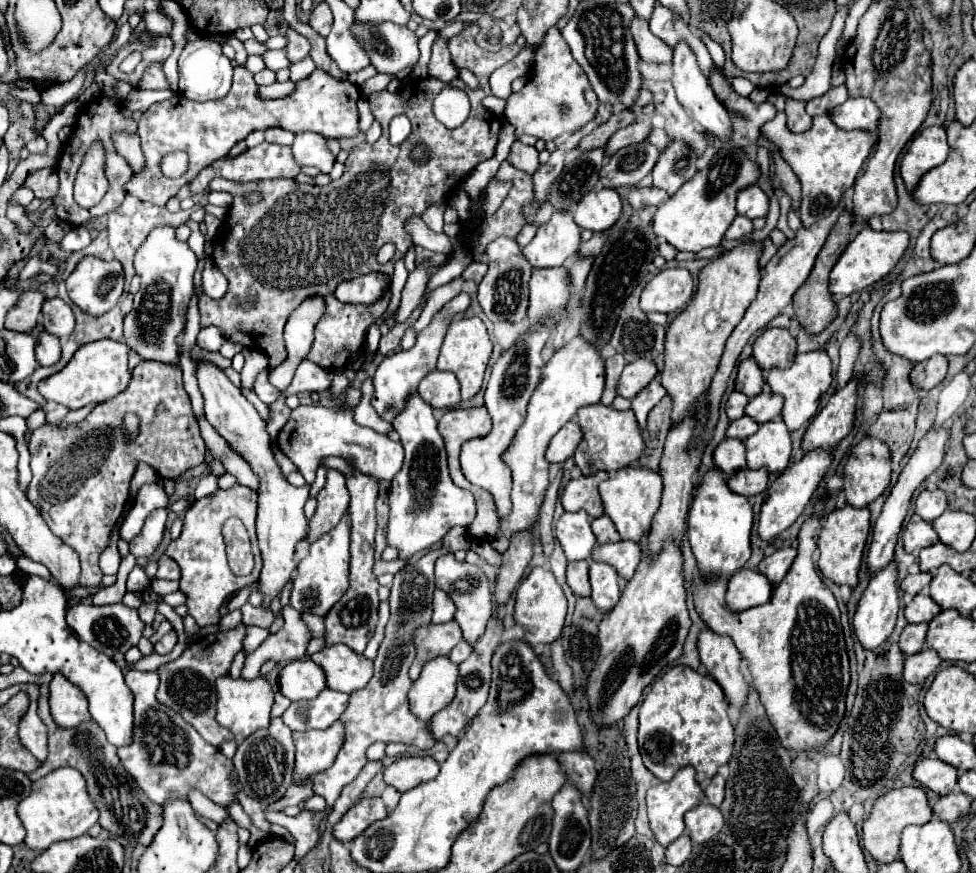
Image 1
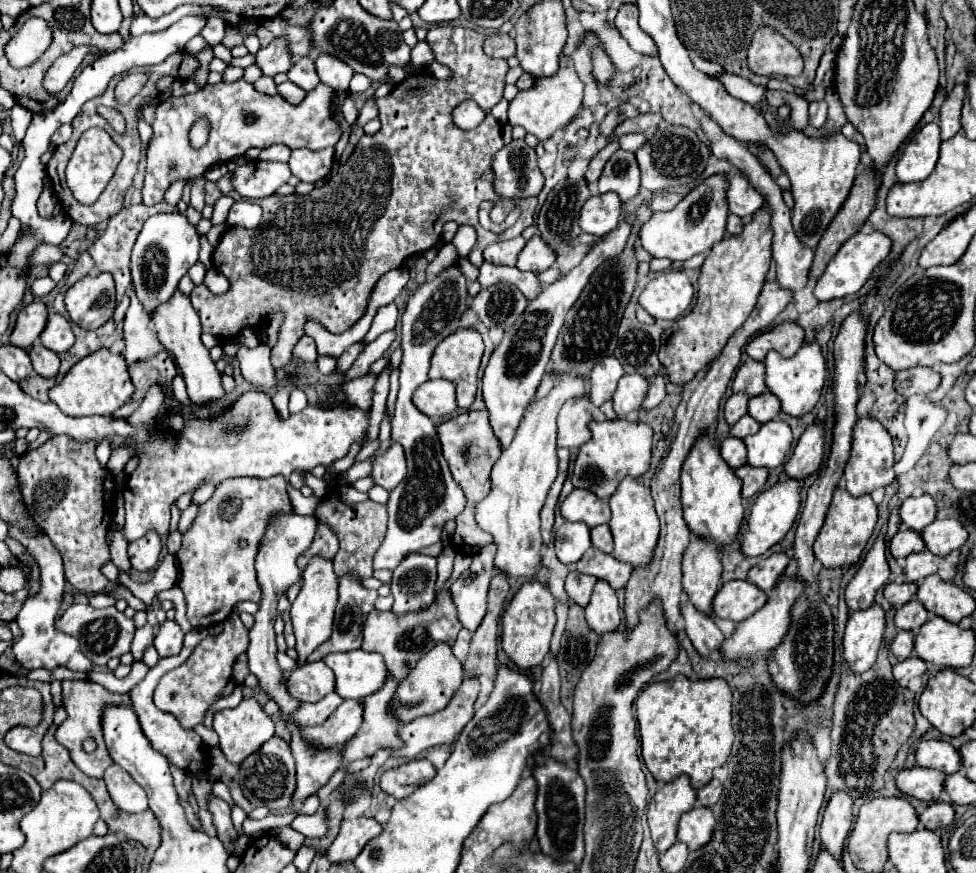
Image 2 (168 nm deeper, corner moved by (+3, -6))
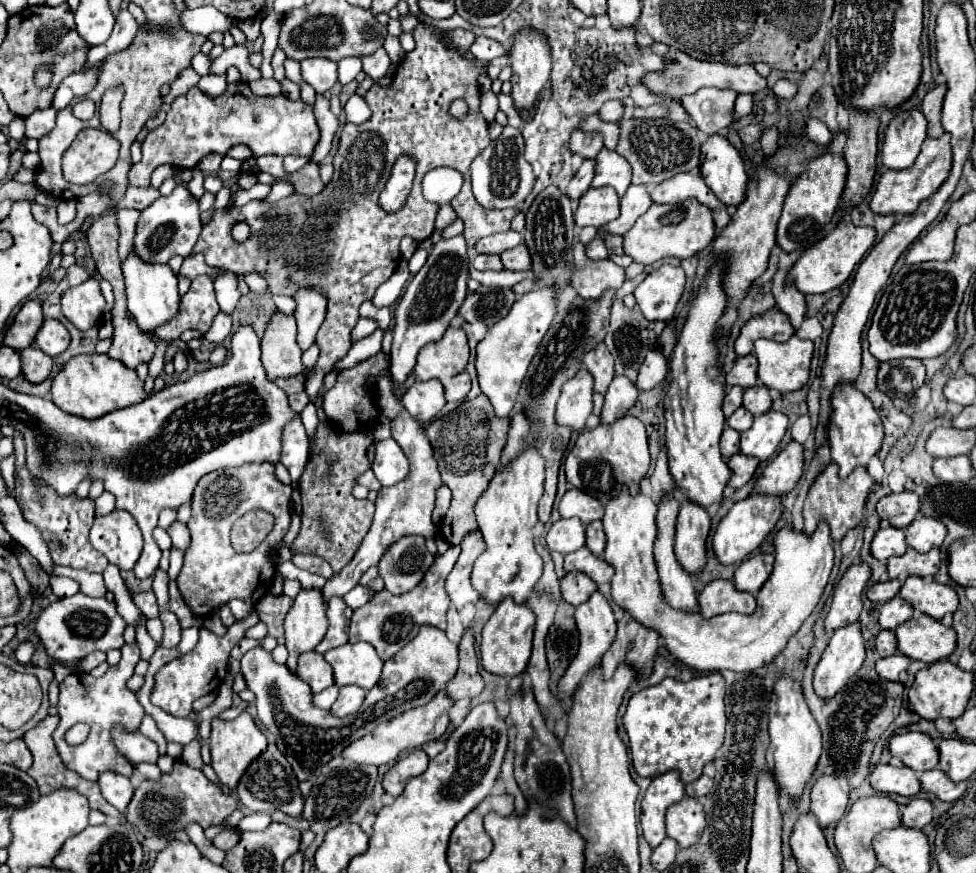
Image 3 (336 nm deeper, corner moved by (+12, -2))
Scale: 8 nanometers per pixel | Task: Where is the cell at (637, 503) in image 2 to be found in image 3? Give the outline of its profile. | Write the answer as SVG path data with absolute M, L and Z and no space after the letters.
M624 488L620 496L616 496L616 500L610 500L606 504L602 524L606 532L604 560L616 568L616 574L612 578L614 602L620 608L628 610L642 624L656 628L660 636L664 636L666 648L678 660L696 670L748 672L772 662L818 604L834 564L830 528L826 522L820 522L810 538L806 534L792 532L792 528L784 528L774 538L776 562L770 578L756 596L756 612L728 612L708 620L698 612L684 614L672 610L664 600L654 562L654 540L658 534L656 506L646 494L638 492L636 496L632 496L628 488Z

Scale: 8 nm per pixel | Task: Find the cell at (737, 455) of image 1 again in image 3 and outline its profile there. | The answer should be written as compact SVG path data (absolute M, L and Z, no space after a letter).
M726 426L724 432L722 432L722 438L720 438L720 452L722 452L724 460L728 460L730 456L738 454L738 450L740 450L738 440L740 440L740 434L736 430L732 430L732 428Z

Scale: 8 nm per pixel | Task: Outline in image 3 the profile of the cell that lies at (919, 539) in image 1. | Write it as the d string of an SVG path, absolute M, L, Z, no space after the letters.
M884 528L878 530L872 540L872 556L878 560L886 560L890 556L902 556L908 550L904 530L900 528Z

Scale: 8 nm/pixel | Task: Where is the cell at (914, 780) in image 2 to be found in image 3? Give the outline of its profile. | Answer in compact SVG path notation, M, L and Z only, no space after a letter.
M878 764L870 774L870 784L880 792L890 792L900 796L916 796L922 790L918 774L914 770L906 766L896 768L890 764L888 766Z

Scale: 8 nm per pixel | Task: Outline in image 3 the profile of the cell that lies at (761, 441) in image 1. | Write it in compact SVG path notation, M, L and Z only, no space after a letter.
M768 410L766 414L754 416L752 428L742 432L740 452L746 456L768 460L782 442L786 428L788 428L788 418L782 412Z

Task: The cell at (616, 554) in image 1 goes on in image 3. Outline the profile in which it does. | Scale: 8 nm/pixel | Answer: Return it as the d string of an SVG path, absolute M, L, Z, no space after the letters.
M586 546L568 554L564 558L564 570L566 572L572 572L572 570L578 570L578 572L584 572L588 574L596 584L604 584L604 582L610 582L612 576L614 576L614 570L610 568L610 564L606 564L606 560L602 560L600 556L592 554Z

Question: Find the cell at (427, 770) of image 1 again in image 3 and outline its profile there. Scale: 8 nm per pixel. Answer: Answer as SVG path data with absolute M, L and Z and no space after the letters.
M414 750L406 756L402 756L382 778L382 786L388 794L392 794L394 798L402 794L406 782L410 778L416 778L418 774L422 774L428 768L428 756L424 750Z

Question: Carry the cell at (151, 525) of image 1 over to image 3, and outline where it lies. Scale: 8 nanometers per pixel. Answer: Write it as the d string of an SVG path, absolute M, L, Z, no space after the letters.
M114 510L108 516L95 517L89 539L120 570L132 570L142 554L142 532L128 512Z

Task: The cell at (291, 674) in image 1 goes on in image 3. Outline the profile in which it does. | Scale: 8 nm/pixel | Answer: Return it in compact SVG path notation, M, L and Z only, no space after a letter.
M306 652L298 658L296 676L302 678L312 688L312 694L318 694L324 688L334 684L332 668L330 668L330 664L326 664L324 656L318 652Z

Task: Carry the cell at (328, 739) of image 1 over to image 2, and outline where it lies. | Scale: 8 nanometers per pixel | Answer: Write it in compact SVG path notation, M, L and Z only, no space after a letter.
M343 700L343 704L319 726L303 728L305 740L319 748L345 744L363 722L363 704L359 700Z

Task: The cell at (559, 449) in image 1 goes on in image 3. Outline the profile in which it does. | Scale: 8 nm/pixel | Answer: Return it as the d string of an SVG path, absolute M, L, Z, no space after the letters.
M582 368L568 384L562 386L562 394L556 406L556 424L582 432L586 418L592 412L592 376Z

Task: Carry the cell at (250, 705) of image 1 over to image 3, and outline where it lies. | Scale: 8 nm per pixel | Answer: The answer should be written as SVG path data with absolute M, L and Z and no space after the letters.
M242 712L234 720L212 720L212 736L210 736L210 752L212 752L212 768L216 770L222 784L236 788L240 776L248 768L248 764L266 750L266 736L254 724L254 718L248 712Z

